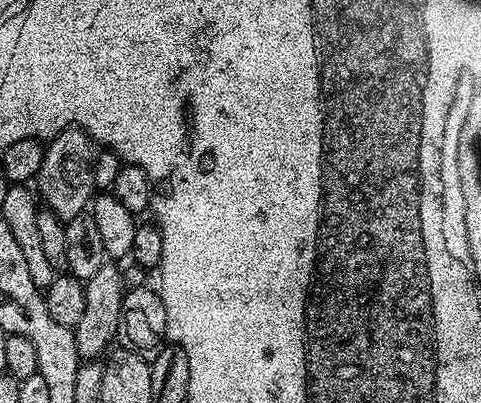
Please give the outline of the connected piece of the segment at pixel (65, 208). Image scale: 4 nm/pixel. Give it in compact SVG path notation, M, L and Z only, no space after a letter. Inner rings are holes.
M69 127L46 143L42 167L35 179L35 188L40 201L64 222L84 213L94 197L96 155L92 138L81 127Z

